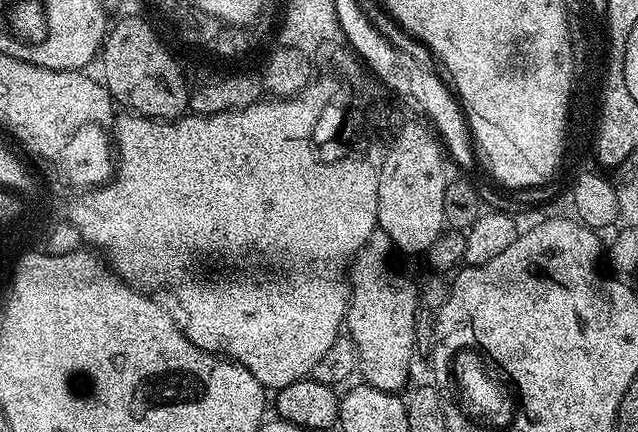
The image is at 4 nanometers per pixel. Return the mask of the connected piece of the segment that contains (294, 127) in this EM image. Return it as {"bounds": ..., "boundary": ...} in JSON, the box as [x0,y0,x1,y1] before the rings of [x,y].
{"bounds":[67,80,380,389],"boundary":[[[312,80],[297,95],[268,97],[259,103],[251,103],[249,107],[226,113],[185,113],[171,121],[147,119],[146,116],[135,113],[117,114],[114,119],[114,143],[118,148],[120,168],[116,172],[115,186],[102,186],[78,194],[67,215],[74,229],[78,229],[81,239],[86,235],[140,235],[140,227],[172,227],[172,251],[112,251],[107,257],[111,266],[133,284],[143,285],[145,288],[169,287],[176,294],[175,310],[178,312],[178,322],[184,330],[184,336],[194,345],[198,345],[198,349],[210,351],[213,355],[242,365],[250,373],[254,373],[254,377],[265,389],[279,389],[299,379],[309,378],[314,364],[326,354],[330,345],[334,345],[336,339],[341,338],[348,313],[348,299],[344,291],[350,286],[350,276],[344,272],[344,259],[348,259],[348,255],[357,255],[362,245],[366,245],[370,233],[378,229],[380,172],[377,164],[370,161],[323,163],[308,155],[308,135],[302,133],[302,127],[312,127],[312,123],[316,123],[316,115],[320,115],[320,98],[323,95],[322,81]]]}

